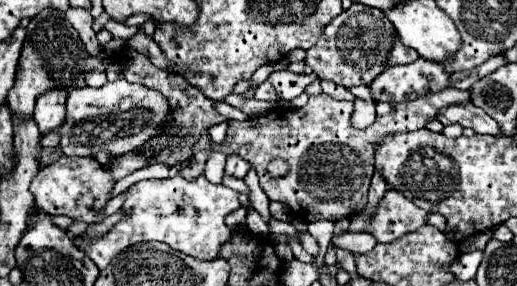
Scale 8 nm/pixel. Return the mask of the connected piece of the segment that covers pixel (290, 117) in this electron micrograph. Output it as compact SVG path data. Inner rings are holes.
M445 88L405 104L381 102L377 104L377 120L369 128L357 130L351 124L353 102L337 102L329 94L317 94L309 96L307 106L299 110L277 108L269 114L245 122L229 120L225 142L211 142L211 150L223 152L226 156L237 154L247 160L249 166L257 172L261 188L269 200L283 202L289 206L293 216L305 222L337 222L347 218L351 212L365 208L369 182L375 172L375 148L381 144L383 136L419 130L427 120L437 116L437 108L461 102L469 102L469 92L457 88ZM273 158L281 158L289 164L289 172L285 176L273 178L267 172L267 164Z

